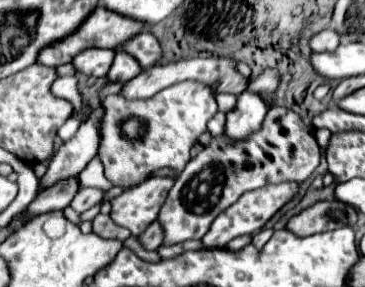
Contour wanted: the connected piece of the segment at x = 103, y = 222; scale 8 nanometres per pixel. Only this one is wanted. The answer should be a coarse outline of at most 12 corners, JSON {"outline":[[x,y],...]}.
{"outline":[[98,214],[92,232],[100,238],[126,240],[130,232]]}

